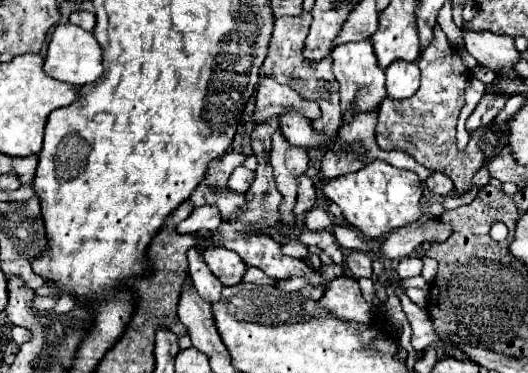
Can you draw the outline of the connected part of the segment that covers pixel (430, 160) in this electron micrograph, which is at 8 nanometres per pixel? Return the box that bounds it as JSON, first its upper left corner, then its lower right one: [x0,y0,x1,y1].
[376,24,488,192]

